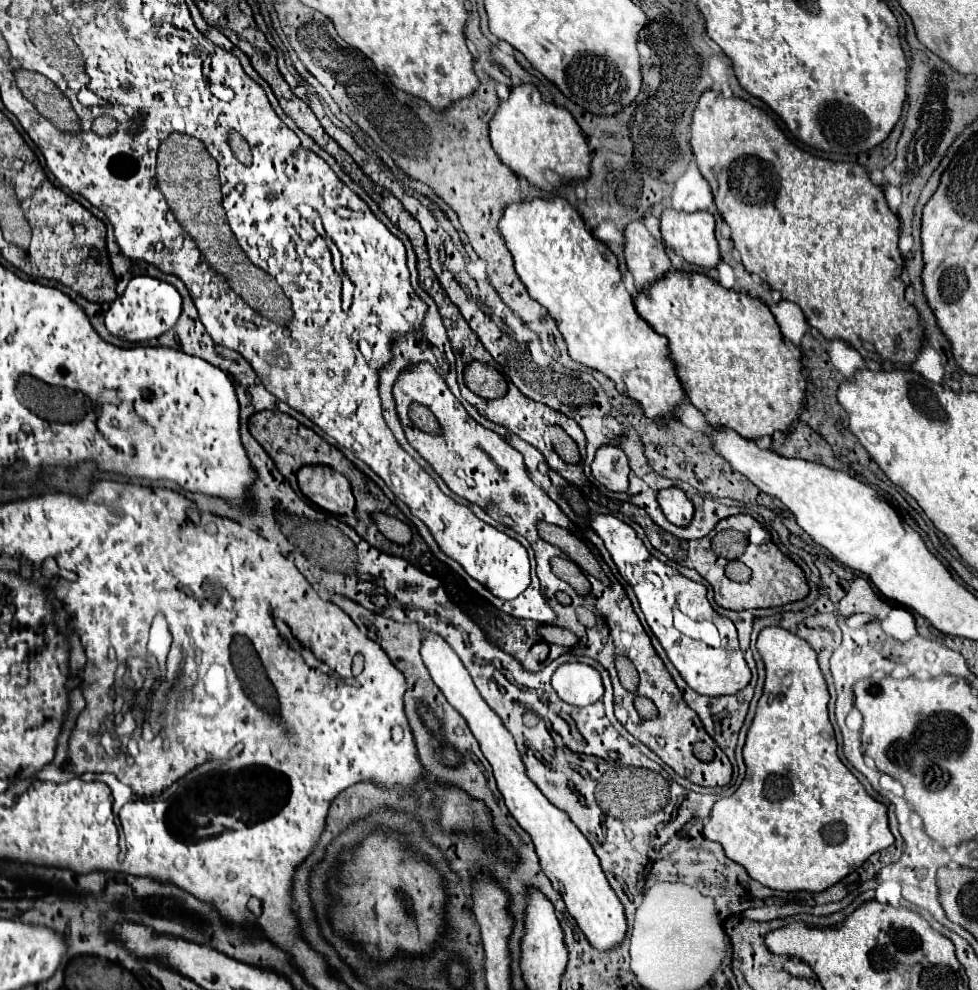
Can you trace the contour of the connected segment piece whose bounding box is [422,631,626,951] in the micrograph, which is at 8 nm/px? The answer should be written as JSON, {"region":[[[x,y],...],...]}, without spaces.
{"region":[[[424,631],[422,659],[432,675],[432,681],[440,687],[440,691],[444,693],[448,703],[466,719],[468,727],[472,729],[474,737],[478,739],[484,757],[492,765],[498,789],[504,795],[508,811],[518,821],[518,825],[532,837],[542,871],[552,881],[552,887],[556,891],[560,891],[570,915],[578,921],[578,927],[584,931],[588,941],[600,951],[620,945],[620,941],[626,935],[624,907],[618,901],[612,887],[608,885],[604,871],[600,867],[600,861],[598,861],[592,845],[588,843],[588,839],[570,821],[570,817],[562,809],[554,807],[542,795],[542,791],[530,781],[512,733],[504,727],[502,719],[482,699],[468,669],[462,665],[460,657],[438,633]]]}

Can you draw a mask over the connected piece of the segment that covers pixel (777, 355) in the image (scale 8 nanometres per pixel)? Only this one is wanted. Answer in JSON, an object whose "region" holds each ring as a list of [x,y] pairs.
{"region":[[[676,271],[654,283],[650,291],[644,289],[634,299],[634,305],[658,335],[668,337],[672,361],[676,363],[684,391],[712,427],[732,429],[744,439],[760,439],[764,435],[772,437],[776,431],[786,433],[798,421],[808,395],[808,383],[802,375],[802,351],[784,339],[766,303],[752,297],[740,301],[738,291],[726,291],[706,275]]]}

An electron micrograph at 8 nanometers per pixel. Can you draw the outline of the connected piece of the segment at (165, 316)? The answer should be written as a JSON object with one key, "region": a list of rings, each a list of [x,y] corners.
{"region":[[[138,275],[128,283],[126,291],[116,301],[112,301],[106,313],[106,327],[112,335],[124,341],[148,341],[172,329],[180,317],[180,311],[182,297],[172,285],[148,275]]]}

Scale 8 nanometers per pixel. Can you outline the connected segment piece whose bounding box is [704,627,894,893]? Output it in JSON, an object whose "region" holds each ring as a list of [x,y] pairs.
{"region":[[[782,627],[762,629],[756,649],[766,665],[766,683],[746,735],[744,763],[748,773],[734,795],[714,803],[712,817],[704,825],[704,835],[710,841],[718,841],[726,855],[764,887],[788,893],[820,893],[842,881],[870,855],[890,847],[894,835],[888,829],[886,805],[872,799],[838,757],[834,729],[828,719],[830,695],[814,649]]]}

